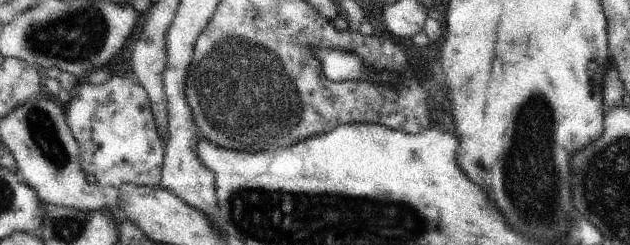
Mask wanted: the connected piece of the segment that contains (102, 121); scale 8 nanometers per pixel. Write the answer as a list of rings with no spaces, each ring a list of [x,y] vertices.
[[[111,77],[103,85],[79,83],[64,117],[78,146],[82,172],[93,175],[101,188],[160,183],[164,143],[155,125],[147,91],[135,79]]]

